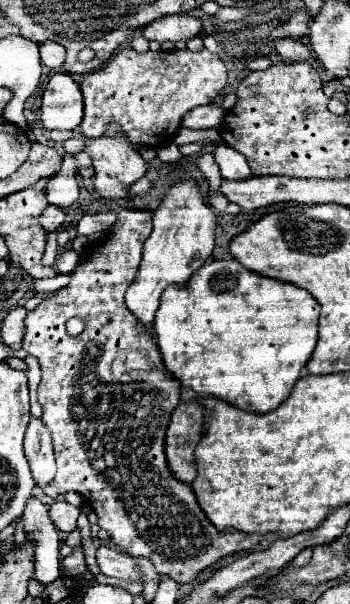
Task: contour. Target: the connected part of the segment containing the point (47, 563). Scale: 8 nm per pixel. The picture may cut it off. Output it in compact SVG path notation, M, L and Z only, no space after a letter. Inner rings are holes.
M29 498L25 506L25 532L33 534L35 542L35 580L47 586L59 578L59 532L49 520L49 508L37 498Z

